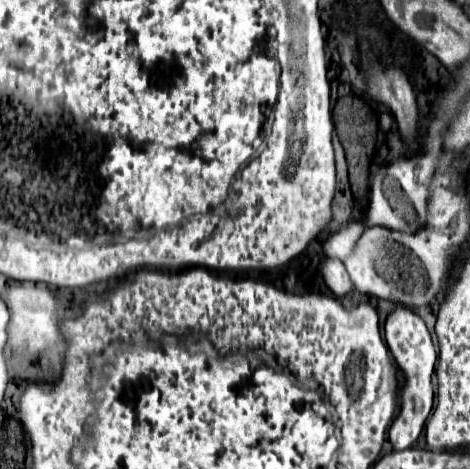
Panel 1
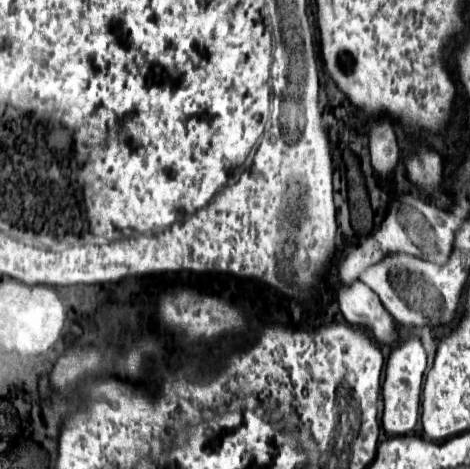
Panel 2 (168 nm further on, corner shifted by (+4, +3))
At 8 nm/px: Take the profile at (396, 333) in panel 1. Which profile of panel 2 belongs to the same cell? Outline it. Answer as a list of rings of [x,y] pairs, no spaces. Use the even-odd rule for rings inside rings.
[[[410,335],[406,343],[400,343],[390,353],[386,363],[386,377],[382,385],[382,427],[388,435],[404,435],[414,429],[420,417],[420,395],[422,395],[422,377],[426,371],[426,351],[416,335]]]

